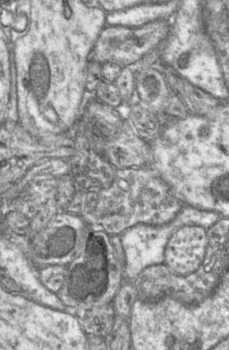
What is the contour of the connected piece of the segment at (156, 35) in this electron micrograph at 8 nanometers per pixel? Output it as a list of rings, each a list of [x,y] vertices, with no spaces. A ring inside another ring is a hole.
[[[155,20],[141,27],[106,25],[92,49],[90,59],[104,64],[116,62],[132,66],[157,47],[170,33],[170,20]]]

